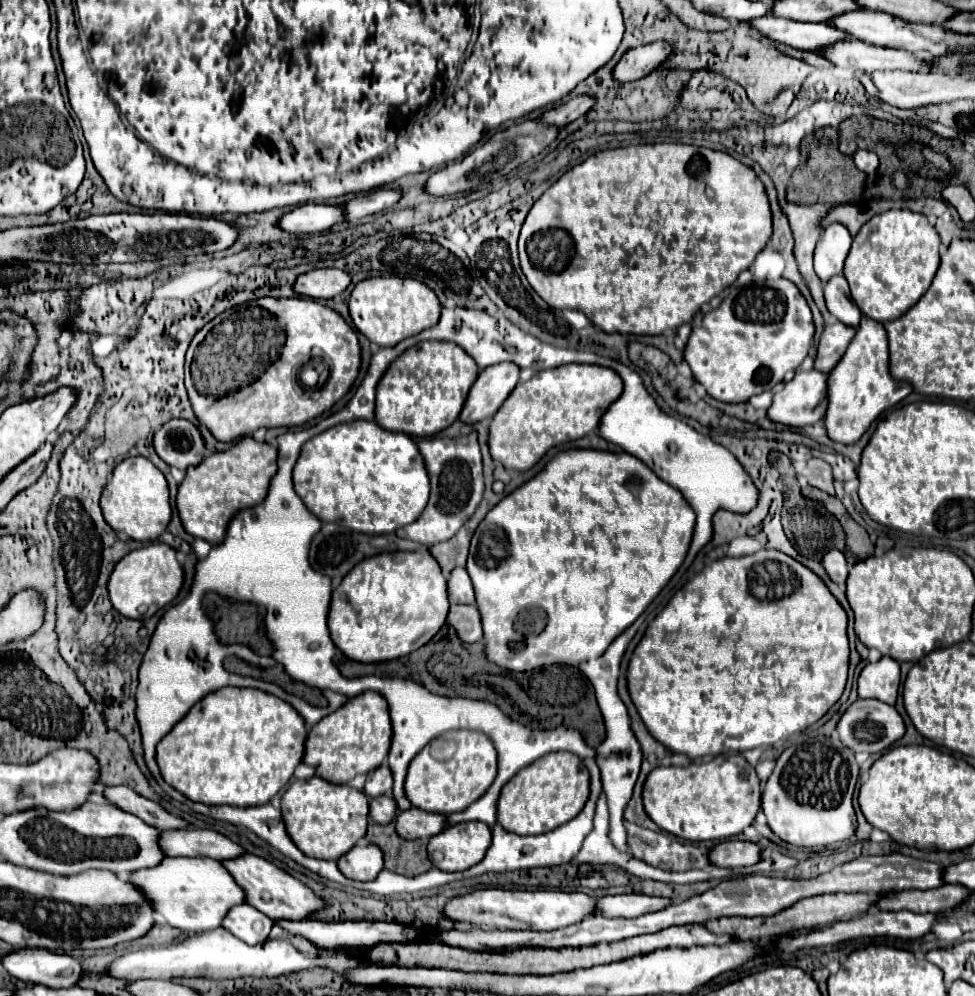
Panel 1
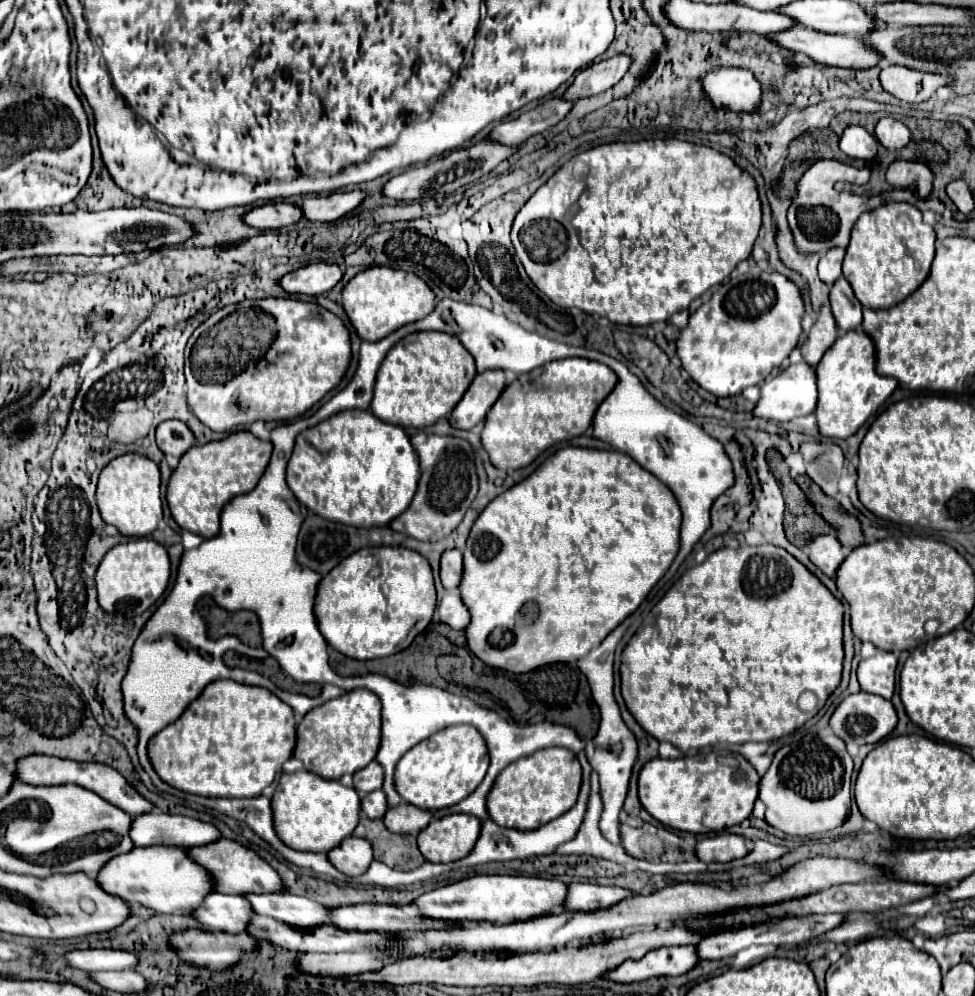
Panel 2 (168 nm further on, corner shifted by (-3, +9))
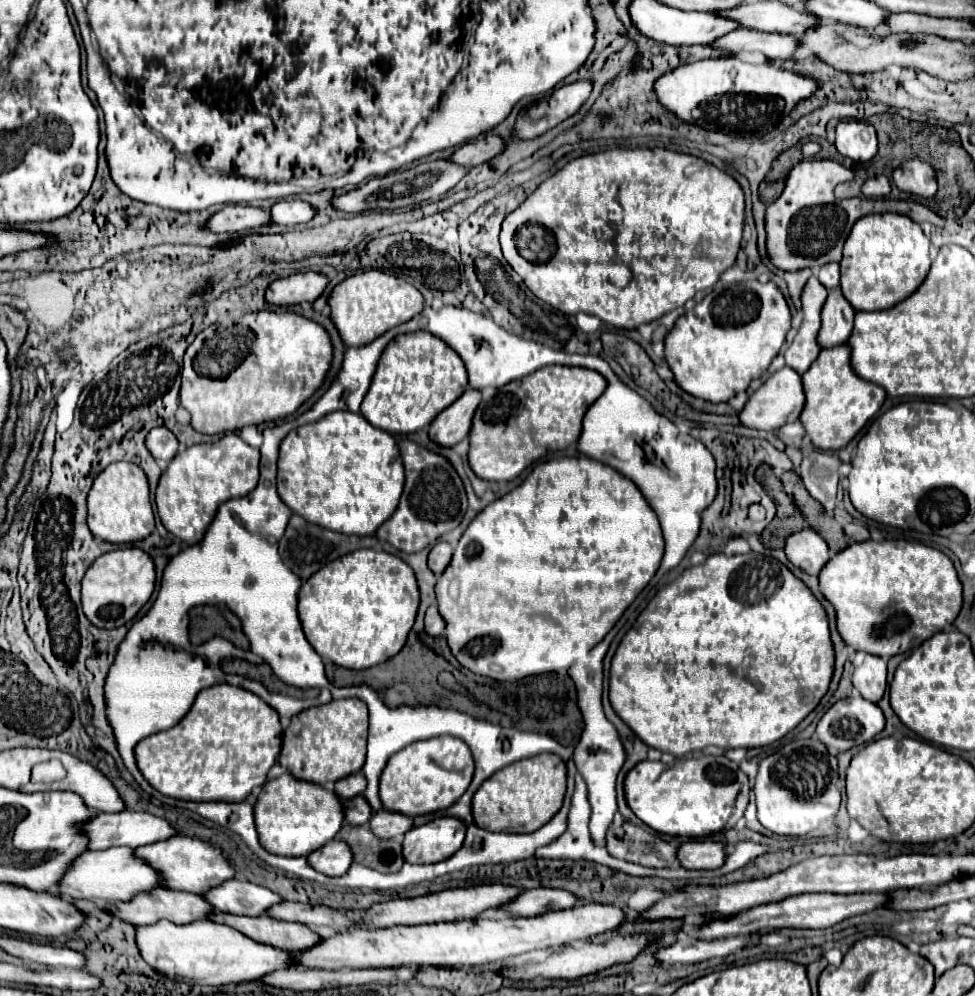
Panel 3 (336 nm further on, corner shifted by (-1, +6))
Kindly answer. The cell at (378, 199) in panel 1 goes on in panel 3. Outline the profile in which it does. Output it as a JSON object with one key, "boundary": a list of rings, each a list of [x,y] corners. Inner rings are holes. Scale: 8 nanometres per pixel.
{"boundary":[[[299,198],[281,200],[271,208],[271,220],[275,224],[283,224],[283,226],[307,224],[309,220],[315,218],[315,214],[317,214],[317,210],[309,202],[303,202]]]}

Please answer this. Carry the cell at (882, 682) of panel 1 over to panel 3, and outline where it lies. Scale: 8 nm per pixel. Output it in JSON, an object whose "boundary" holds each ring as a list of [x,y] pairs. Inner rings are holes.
{"boundary":[[[867,654],[863,664],[853,670],[853,686],[863,698],[879,702],[887,688],[887,662],[883,658]]]}

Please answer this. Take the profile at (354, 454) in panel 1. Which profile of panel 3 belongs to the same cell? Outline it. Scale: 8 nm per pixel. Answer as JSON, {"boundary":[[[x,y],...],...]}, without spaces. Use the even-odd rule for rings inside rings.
{"boundary":[[[333,412],[319,422],[305,424],[287,434],[279,448],[277,464],[277,490],[281,500],[307,522],[325,526],[343,534],[371,536],[375,530],[393,514],[405,486],[405,468],[401,466],[401,452],[397,450],[395,438],[371,426],[361,414],[353,412]]]}

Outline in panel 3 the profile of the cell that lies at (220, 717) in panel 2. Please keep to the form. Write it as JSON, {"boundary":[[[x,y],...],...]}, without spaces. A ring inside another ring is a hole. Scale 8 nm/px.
{"boundary":[[[215,684],[197,694],[191,710],[183,716],[183,720],[177,726],[143,738],[135,748],[135,758],[145,780],[165,796],[195,802],[209,800],[241,802],[253,792],[253,788],[263,786],[267,782],[267,772],[271,770],[273,764],[277,764],[281,744],[283,744],[283,726],[279,722],[279,714],[267,702],[263,702],[257,694],[247,692],[243,688]]]}

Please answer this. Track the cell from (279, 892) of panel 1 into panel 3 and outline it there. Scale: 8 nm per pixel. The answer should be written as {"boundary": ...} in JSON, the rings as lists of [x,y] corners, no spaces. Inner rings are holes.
{"boundary":[[[173,836],[165,842],[155,842],[149,846],[141,846],[135,850],[135,854],[143,860],[147,860],[157,872],[161,872],[163,882],[181,882],[181,884],[165,884],[171,890],[183,890],[193,894],[205,894],[211,888],[219,886],[221,882],[235,878],[235,868],[231,862],[223,856],[223,852],[217,846],[211,846],[209,842],[189,838],[189,836]]]}

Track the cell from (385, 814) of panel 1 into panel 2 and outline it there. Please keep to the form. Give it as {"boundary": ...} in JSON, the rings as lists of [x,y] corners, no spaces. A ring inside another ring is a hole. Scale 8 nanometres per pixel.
{"boundary":[[[373,791],[371,795],[365,795],[361,799],[361,811],[369,819],[381,819],[387,811],[387,799],[383,797],[383,791]]]}

